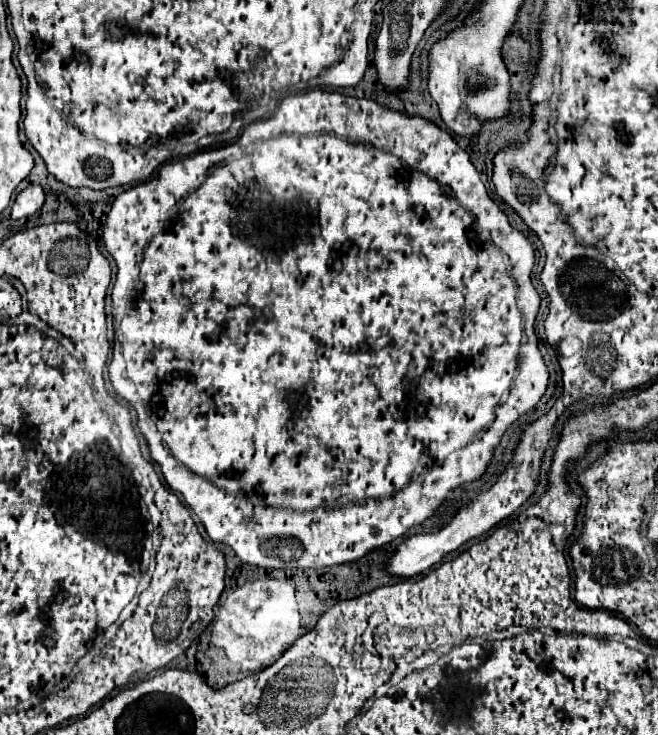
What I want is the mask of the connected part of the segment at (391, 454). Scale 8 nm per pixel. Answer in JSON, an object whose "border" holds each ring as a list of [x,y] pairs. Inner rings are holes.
{"border":[[[312,90],[312,92],[304,92],[304,94],[294,94],[294,96],[286,96],[286,98],[284,98],[284,100],[282,100],[282,102],[280,102],[280,108],[278,108],[278,112],[276,112],[276,114],[274,114],[274,116],[272,116],[272,118],[270,118],[270,120],[266,120],[266,122],[258,122],[258,124],[250,124],[250,126],[248,126],[248,128],[246,128],[246,130],[244,130],[244,134],[242,134],[242,136],[240,136],[240,138],[238,138],[238,140],[236,140],[236,144],[232,144],[232,146],[238,146],[238,148],[240,148],[240,154],[236,154],[236,150],[238,150],[238,148],[216,148],[216,150],[208,150],[208,152],[198,152],[198,154],[194,154],[194,156],[186,156],[186,158],[180,158],[180,160],[174,160],[174,162],[168,162],[168,164],[164,164],[164,166],[162,166],[162,168],[160,168],[160,172],[158,172],[158,176],[156,176],[156,178],[154,178],[154,180],[150,180],[150,182],[142,182],[142,184],[136,184],[136,186],[132,186],[132,188],[130,188],[130,190],[126,190],[126,192],[122,192],[122,194],[120,194],[120,196],[118,196],[118,198],[116,198],[116,202],[114,202],[114,204],[112,204],[112,210],[110,210],[110,214],[108,214],[108,220],[106,220],[106,226],[104,226],[104,244],[106,244],[106,250],[108,250],[108,252],[110,252],[110,256],[112,256],[112,258],[114,258],[114,260],[116,260],[116,266],[118,266],[118,274],[116,274],[116,282],[114,282],[114,288],[112,288],[112,294],[111,294],[111,297],[112,297],[112,313],[113,313],[113,319],[115,319],[115,318],[114,318],[114,316],[115,316],[115,315],[114,315],[114,313],[115,313],[115,312],[117,312],[117,310],[116,310],[116,307],[117,307],[117,306],[118,306],[118,305],[119,305],[119,304],[120,304],[120,303],[121,303],[121,302],[122,302],[122,303],[125,303],[125,302],[123,302],[123,300],[124,300],[124,301],[126,301],[126,300],[127,300],[127,299],[128,299],[128,297],[127,297],[127,296],[130,296],[130,295],[131,295],[131,294],[132,294],[132,292],[133,292],[133,290],[134,290],[134,288],[135,288],[135,283],[134,283],[134,282],[130,282],[130,281],[136,281],[136,290],[134,290],[134,298],[132,298],[132,304],[128,304],[128,312],[126,312],[126,316],[124,316],[124,318],[122,318],[122,343],[121,343],[121,344],[116,344],[116,345],[122,345],[122,348],[121,348],[121,349],[117,349],[117,350],[122,350],[122,351],[115,351],[115,352],[117,352],[117,353],[114,353],[114,355],[113,355],[113,356],[112,356],[112,362],[110,362],[110,363],[109,363],[109,366],[108,366],[108,369],[109,369],[109,378],[110,378],[110,380],[112,380],[112,384],[114,384],[114,388],[116,388],[116,392],[118,392],[118,394],[120,394],[120,396],[122,396],[122,398],[124,398],[124,400],[128,400],[128,402],[130,402],[130,404],[132,404],[132,406],[134,406],[134,408],[136,408],[136,414],[138,414],[138,426],[140,426],[140,430],[142,430],[142,434],[144,434],[144,436],[146,436],[146,442],[148,442],[148,448],[150,448],[150,456],[152,456],[152,458],[154,458],[154,460],[156,460],[156,462],[158,462],[158,464],[160,464],[160,470],[162,470],[162,474],[164,474],[164,478],[166,478],[166,482],[168,482],[168,486],[170,486],[170,488],[172,488],[172,490],[174,490],[174,492],[178,492],[178,494],[182,494],[182,498],[184,498],[184,502],[186,502],[186,506],[188,506],[188,508],[190,508],[190,510],[194,510],[194,514],[196,514],[196,516],[198,516],[198,520],[200,520],[200,522],[202,522],[202,524],[204,524],[204,528],[206,528],[206,532],[208,532],[208,536],[210,536],[210,538],[212,538],[212,540],[214,540],[214,542],[224,542],[224,544],[228,544],[228,546],[230,546],[230,548],[232,548],[232,550],[234,550],[234,552],[236,552],[236,556],[238,556],[238,558],[240,558],[240,560],[242,560],[242,562],[246,562],[246,564],[254,564],[254,566],[262,566],[262,568],[324,568],[324,566],[336,566],[336,564],[346,564],[346,562],[354,562],[354,560],[358,560],[358,558],[362,558],[362,556],[366,556],[366,554],[368,554],[368,552],[370,552],[370,550],[374,550],[374,548],[378,548],[378,546],[384,546],[384,544],[388,544],[388,542],[392,542],[392,540],[394,540],[394,538],[400,538],[400,536],[402,536],[402,534],[406,534],[406,532],[408,532],[408,530],[410,530],[410,528],[412,528],[412,526],[414,526],[414,524],[420,524],[420,522],[422,522],[422,520],[426,520],[426,518],[430,518],[430,516],[432,516],[432,512],[434,512],[434,510],[436,510],[436,508],[438,508],[438,504],[440,504],[440,502],[442,502],[442,500],[444,500],[444,498],[446,498],[446,494],[448,494],[448,492],[450,492],[450,490],[452,490],[452,488],[456,488],[456,486],[460,486],[460,484],[464,484],[464,482],[472,482],[472,480],[476,480],[476,478],[478,478],[478,476],[482,476],[482,474],[484,474],[484,470],[486,470],[486,466],[488,466],[488,462],[490,462],[490,458],[492,458],[492,450],[494,450],[494,446],[496,446],[496,444],[498,444],[498,442],[500,442],[500,436],[502,436],[502,434],[504,434],[504,430],[506,430],[506,428],[508,428],[508,426],[510,426],[510,424],[512,424],[512,422],[516,422],[516,420],[518,420],[518,418],[520,418],[520,416],[522,416],[522,414],[524,414],[524,412],[528,412],[528,410],[530,410],[530,408],[534,408],[534,406],[536,406],[536,402],[538,402],[538,400],[540,400],[540,398],[542,398],[542,396],[544,396],[544,392],[546,392],[546,386],[548,386],[548,370],[546,370],[546,364],[544,364],[544,360],[542,360],[542,354],[540,354],[540,350],[538,350],[538,338],[536,338],[536,334],[535,334],[535,331],[534,331],[534,324],[535,324],[535,320],[536,320],[536,316],[537,316],[537,314],[538,314],[538,311],[539,311],[539,308],[540,308],[540,296],[539,296],[539,294],[538,294],[538,292],[537,292],[537,290],[536,290],[536,288],[535,288],[535,287],[534,287],[534,286],[532,286],[532,282],[530,282],[530,272],[532,272],[532,269],[533,269],[533,268],[534,268],[534,248],[533,248],[533,247],[532,247],[532,244],[531,244],[531,243],[530,243],[530,242],[528,242],[528,240],[526,240],[526,238],[524,238],[524,236],[522,236],[522,234],[520,234],[520,232],[518,232],[518,230],[514,230],[514,228],[512,228],[512,226],[510,226],[510,222],[508,222],[508,218],[506,218],[506,216],[504,216],[504,214],[502,214],[502,212],[500,212],[500,208],[498,208],[498,206],[496,206],[496,204],[494,204],[494,202],[492,202],[492,197],[491,197],[491,196],[490,196],[490,195],[489,195],[489,193],[488,193],[488,191],[487,191],[487,189],[486,189],[486,187],[485,187],[485,185],[484,185],[484,183],[483,183],[483,182],[482,182],[482,181],[481,181],[481,178],[480,178],[480,174],[479,174],[479,172],[478,172],[478,171],[477,171],[477,170],[476,170],[476,168],[474,168],[474,166],[472,166],[472,162],[470,162],[470,158],[468,158],[468,154],[466,154],[466,152],[464,152],[464,150],[462,150],[462,148],[460,148],[460,146],[458,146],[458,144],[456,144],[456,142],[454,142],[454,140],[452,140],[452,136],[450,136],[450,134],[448,134],[448,132],[444,132],[444,130],[442,130],[442,128],[438,128],[438,126],[436,126],[436,124],[432,124],[432,122],[428,122],[428,120],[424,120],[424,118],[418,118],[418,116],[404,116],[404,114],[398,114],[398,112],[392,112],[392,110],[386,110],[386,108],[382,108],[382,106],[380,106],[380,104],[376,104],[376,102],[372,102],[372,100],[364,100],[364,98],[350,98],[350,96],[344,96],[344,94],[338,94],[338,92],[324,92],[324,90]],[[284,128],[292,128],[292,134],[288,134],[288,132],[286,132],[286,130],[284,130]],[[416,164],[424,164],[424,166],[426,166],[426,172],[422,172],[422,170],[418,170],[418,166],[416,166]],[[156,360],[158,360],[158,362],[160,362],[160,364],[162,364],[162,362],[164,362],[164,364],[162,364],[162,366],[160,366],[160,372],[156,372],[156,368],[158,368],[158,366],[156,366]],[[164,442],[166,442],[166,444],[168,444],[168,448],[170,448],[170,450],[172,450],[172,454],[174,454],[174,456],[176,456],[176,460],[180,460],[180,464],[184,464],[184,466],[186,466],[186,468],[192,468],[192,472],[190,472],[190,470],[178,470],[178,464],[176,464],[176,460],[172,460],[172,456],[168,456],[168,448],[166,448],[166,444],[164,444]]]}

